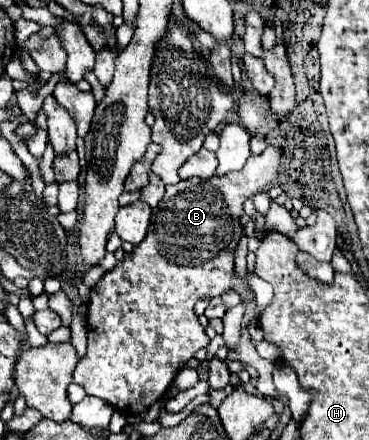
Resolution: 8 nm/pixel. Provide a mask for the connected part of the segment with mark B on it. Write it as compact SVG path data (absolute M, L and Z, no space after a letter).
M267 146L263 154L249 156L247 164L239 172L225 176L211 176L207 180L189 178L175 186L167 186L163 202L153 208L151 226L145 240L135 246L125 260L107 272L99 284L91 288L87 310L87 354L75 368L75 382L105 400L109 406L121 412L125 406L129 412L143 412L165 396L175 380L181 364L191 360L199 348L205 348L209 338L195 316L195 302L201 298L215 298L231 288L233 278L233 252L241 238L243 202L253 198L265 186L275 184L279 174L281 152L275 146Z

